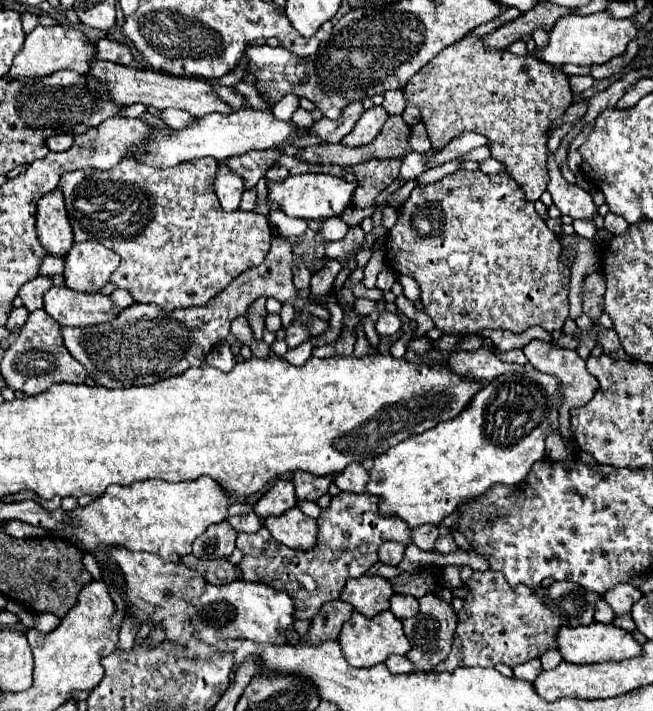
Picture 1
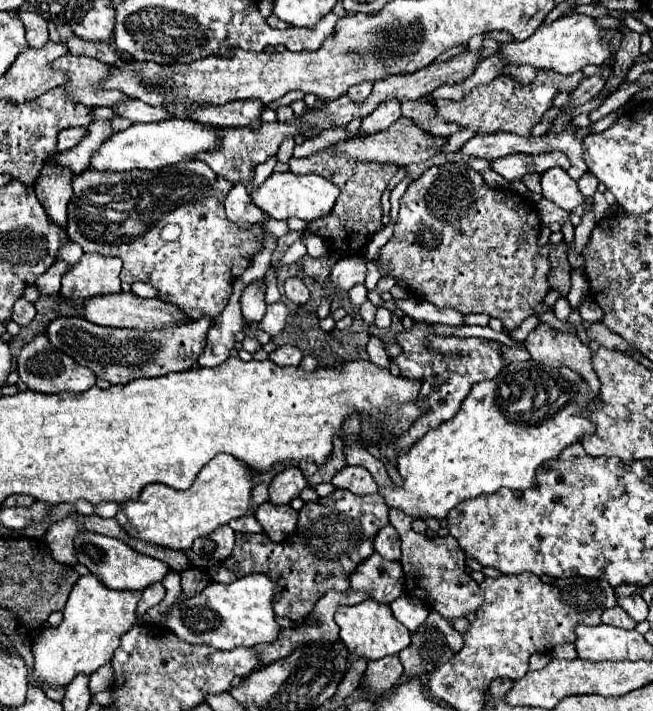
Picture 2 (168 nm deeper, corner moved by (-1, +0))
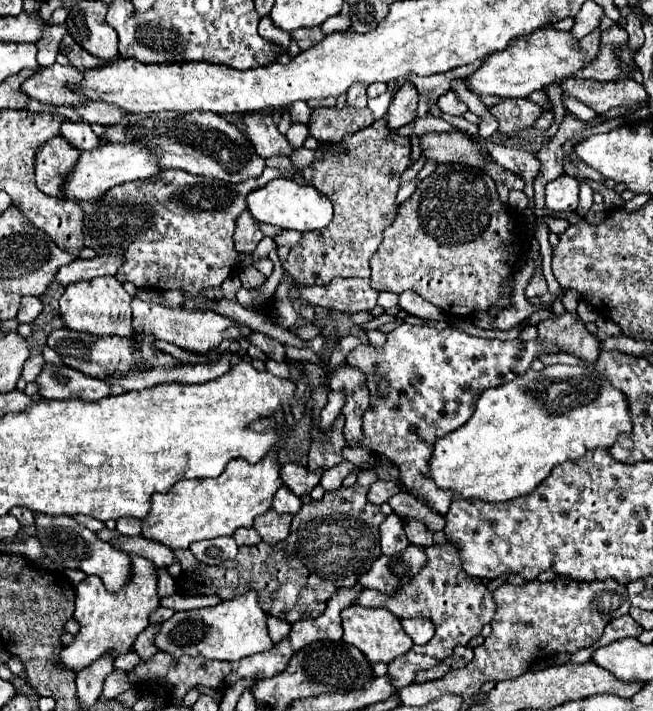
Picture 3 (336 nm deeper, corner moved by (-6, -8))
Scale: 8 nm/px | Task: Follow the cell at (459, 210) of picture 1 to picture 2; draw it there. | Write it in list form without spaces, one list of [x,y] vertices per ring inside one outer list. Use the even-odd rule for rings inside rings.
[[[446,163],[440,167],[430,167],[428,171],[424,171],[424,175],[416,181],[412,181],[406,189],[406,193],[400,197],[400,213],[398,213],[398,221],[394,225],[394,235],[392,239],[380,249],[380,261],[382,267],[386,271],[386,275],[394,277],[394,279],[402,279],[408,283],[410,291],[418,297],[424,299],[432,305],[436,305],[438,309],[456,309],[462,315],[470,315],[470,313],[486,313],[490,317],[496,317],[502,321],[506,331],[514,331],[520,327],[520,323],[530,317],[530,315],[542,315],[546,311],[554,311],[552,307],[548,307],[544,303],[544,297],[550,291],[550,283],[548,283],[548,273],[550,273],[550,251],[556,247],[552,243],[540,245],[540,217],[536,213],[536,207],[532,201],[528,201],[524,195],[518,195],[510,189],[492,189],[486,185],[486,181],[482,179],[482,175],[474,169],[468,169],[464,163]]]

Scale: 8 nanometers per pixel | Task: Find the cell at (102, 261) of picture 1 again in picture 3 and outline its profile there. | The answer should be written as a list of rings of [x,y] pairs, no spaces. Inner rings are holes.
[[[111,275],[67,285],[65,293],[59,299],[59,305],[61,305],[61,321],[71,331],[91,333],[93,337],[103,337],[103,335],[131,337],[131,333],[133,333],[133,329],[131,329],[131,295]]]

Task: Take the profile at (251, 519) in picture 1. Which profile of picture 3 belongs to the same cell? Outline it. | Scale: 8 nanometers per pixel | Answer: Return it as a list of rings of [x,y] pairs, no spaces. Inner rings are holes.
[[[237,529],[237,531],[233,533],[233,537],[235,537],[235,541],[237,541],[239,547],[241,547],[241,545],[261,543],[261,537],[259,537],[259,533],[257,533],[255,529]]]

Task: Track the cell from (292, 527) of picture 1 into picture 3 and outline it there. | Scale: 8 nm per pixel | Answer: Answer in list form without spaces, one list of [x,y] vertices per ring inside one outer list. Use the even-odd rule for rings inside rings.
[[[269,509],[267,513],[257,517],[257,523],[253,525],[253,529],[261,535],[261,539],[269,545],[275,545],[279,541],[283,541],[289,535],[289,525],[291,525],[291,515],[279,515],[273,509]]]

